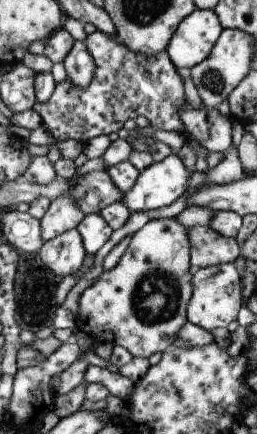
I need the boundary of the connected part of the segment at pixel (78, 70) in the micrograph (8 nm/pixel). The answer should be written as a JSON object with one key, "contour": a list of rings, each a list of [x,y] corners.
{"contour":[[[74,41],[68,54],[63,58],[66,76],[75,87],[86,88],[93,75],[92,57],[82,41]]]}

